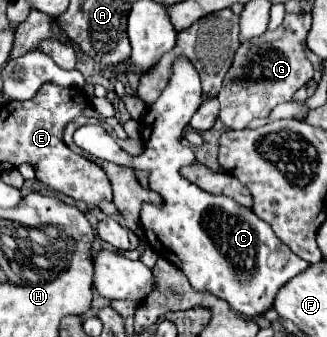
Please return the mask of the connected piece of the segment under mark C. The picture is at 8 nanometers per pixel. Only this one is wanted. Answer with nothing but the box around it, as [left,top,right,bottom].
[74,66,310,318]

